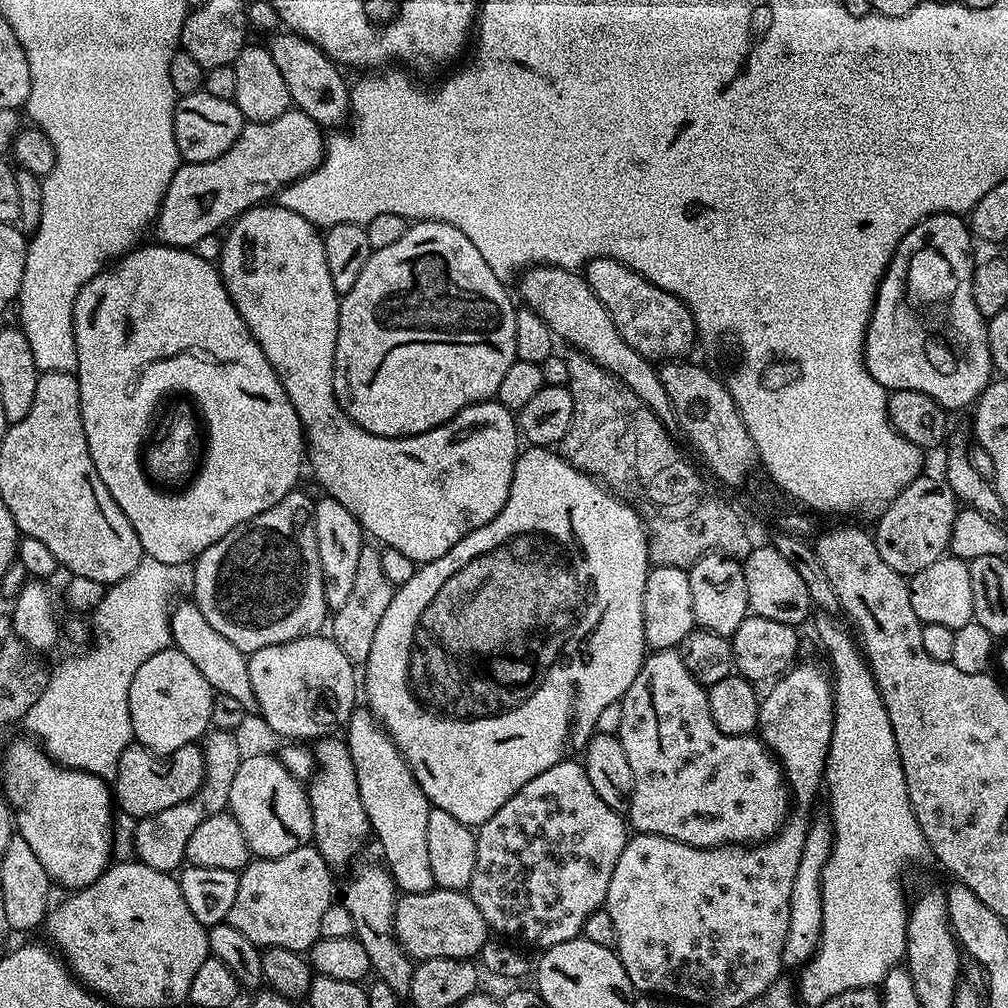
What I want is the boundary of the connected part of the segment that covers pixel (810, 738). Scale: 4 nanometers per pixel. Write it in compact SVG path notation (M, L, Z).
M804 664L801 668L793 666L769 687L773 688L768 693L763 693L760 701L758 735L763 740L764 747L771 750L772 755L779 760L780 767L784 769L784 778L788 781L788 790L795 807L796 804L800 808L810 807L815 802L816 795L819 792L821 795L822 792L824 767L830 750L834 718L836 717L834 684L829 673L825 672L820 668L815 668L812 664Z

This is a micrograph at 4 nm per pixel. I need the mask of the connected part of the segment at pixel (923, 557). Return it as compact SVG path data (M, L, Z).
M921 474L906 486L906 490L898 493L881 511L884 513L874 527L874 539L878 554L882 554L882 562L905 578L918 574L918 570L926 570L930 562L938 562L938 558L948 552L950 530L954 530L958 511L954 490L950 490L948 481L939 475L928 475Z

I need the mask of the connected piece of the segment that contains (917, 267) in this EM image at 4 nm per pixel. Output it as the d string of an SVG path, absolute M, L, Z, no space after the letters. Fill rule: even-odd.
M946 212L937 216L928 216L922 222L918 222L918 226L914 226L904 235L902 242L896 248L896 253L892 255L892 261L888 264L880 288L876 292L876 305L868 323L868 333L864 339L864 365L868 367L869 374L882 387L889 390L918 390L922 394L930 394L930 398L937 400L945 410L964 408L967 404L968 407L975 405L976 399L983 394L984 387L991 384L994 379L986 317L978 310L978 306L974 306L974 298L972 297L972 270L974 267L972 244L974 245L974 240L970 235L969 225L967 223L960 224L960 220L959 215Z

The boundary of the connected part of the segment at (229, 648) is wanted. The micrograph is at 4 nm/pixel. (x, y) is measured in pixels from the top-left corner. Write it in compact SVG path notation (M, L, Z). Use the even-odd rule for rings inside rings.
M194 602L188 604L177 603L171 609L168 621L172 631L172 644L180 649L190 662L206 678L206 682L211 686L213 693L221 692L230 694L237 702L242 702L242 706L249 710L256 708L256 699L254 698L254 686L250 686L250 674L248 673L248 656L230 638L223 634L218 634L210 622L206 622L206 614Z

